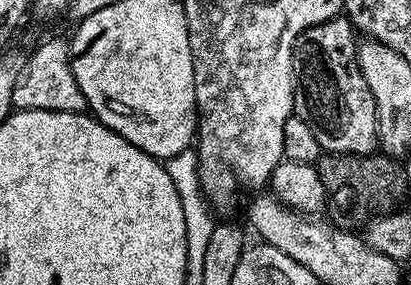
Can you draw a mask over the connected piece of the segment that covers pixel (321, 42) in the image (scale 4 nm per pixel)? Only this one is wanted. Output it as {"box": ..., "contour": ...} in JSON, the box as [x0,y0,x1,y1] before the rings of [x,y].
{"box":[292,17,378,155],"contour":[[[335,17],[304,29],[294,43],[292,69],[294,114],[299,115],[308,125],[308,129],[312,129],[312,133],[316,133],[316,141],[320,141],[323,152],[335,155],[375,154],[378,147],[376,101],[372,101],[372,93],[368,89],[368,81],[364,81],[364,73],[360,73],[356,32],[350,26],[350,20],[345,17]]]}

